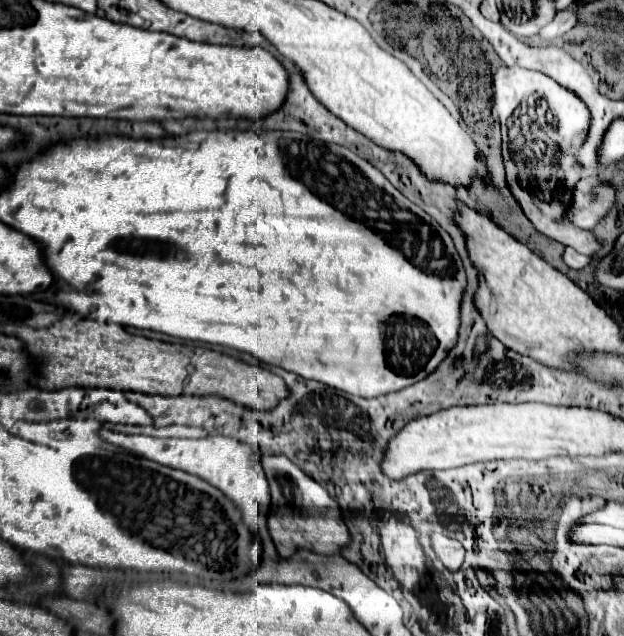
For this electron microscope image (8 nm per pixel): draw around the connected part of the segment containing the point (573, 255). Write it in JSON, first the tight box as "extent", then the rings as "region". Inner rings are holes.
{"extent":[563,247,591,269],"region":[[[565,247],[563,261],[565,261],[571,269],[581,269],[581,267],[585,267],[585,265],[589,265],[589,263],[591,263],[591,257],[581,255],[581,253],[577,253],[577,251],[575,251],[575,249],[571,249],[571,247]]]}

